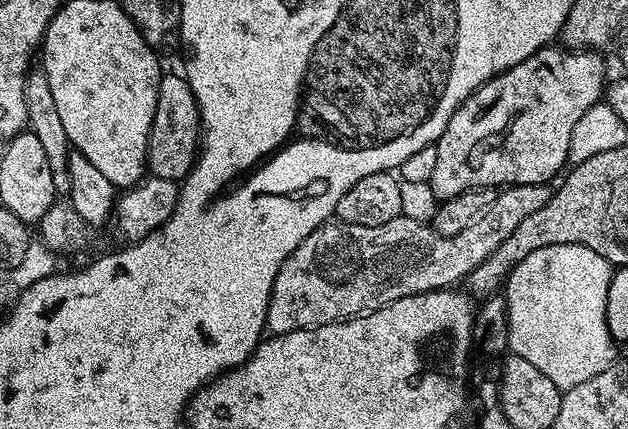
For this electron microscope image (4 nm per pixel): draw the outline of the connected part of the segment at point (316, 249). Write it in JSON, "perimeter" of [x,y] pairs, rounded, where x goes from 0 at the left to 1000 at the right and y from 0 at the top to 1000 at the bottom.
{"perimeter":[[[865,424],[838,429],[836,434],[811,434],[798,441],[791,450],[790,464],[766,494],[764,506],[756,508],[736,541],[729,541],[729,550],[717,550],[715,555],[696,545],[680,515],[653,513],[642,503],[600,527],[572,527],[570,522],[551,522],[540,513],[524,513],[500,541],[494,541],[494,550],[487,550],[487,559],[481,559],[481,569],[475,569],[475,578],[468,578],[468,587],[462,587],[462,597],[449,615],[449,625],[443,625],[443,643],[436,643],[436,671],[430,681],[430,699],[427,702],[425,767],[435,781],[460,779],[470,769],[498,769],[502,760],[518,760],[527,751],[545,751],[549,741],[572,741],[575,732],[583,732],[589,723],[599,723],[604,713],[613,713],[635,695],[659,690],[661,685],[677,685],[682,676],[704,676],[725,669],[728,662],[737,660],[744,650],[745,639],[774,597],[780,597],[780,587],[787,587],[787,578],[793,578],[793,569],[799,569],[799,559],[806,559],[806,550],[812,550],[812,541],[818,541],[818,531],[825,531],[825,522],[831,522],[831,513],[838,513],[838,503],[846,503],[850,494],[857,494],[857,485],[865,485],[869,478],[869,466],[879,462],[879,448],[881,436]]]}

